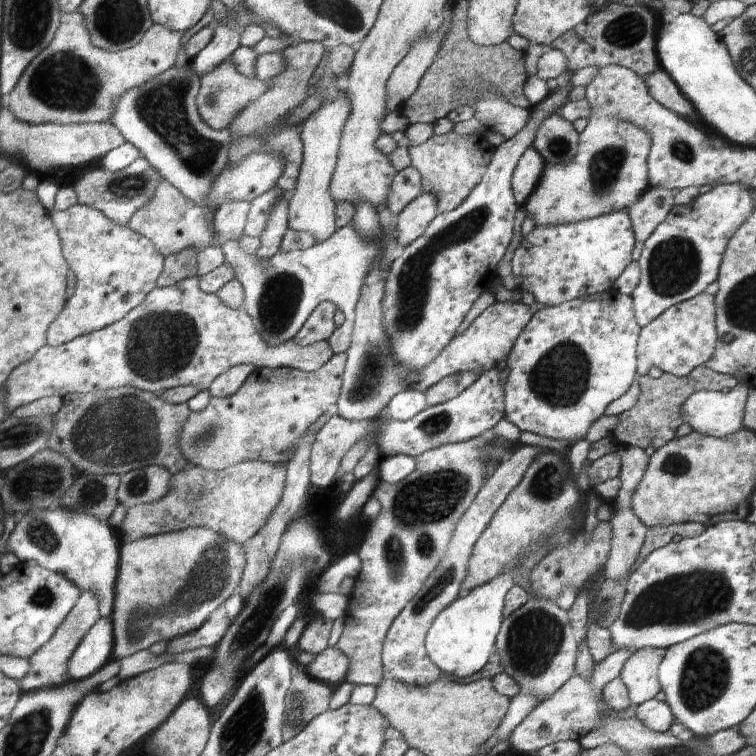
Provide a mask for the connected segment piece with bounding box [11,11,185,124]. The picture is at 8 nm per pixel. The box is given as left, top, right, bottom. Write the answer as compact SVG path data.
M63 12L55 41L32 62L12 93L11 111L32 124L112 121L116 102L130 90L144 86L184 61L184 49L184 31L154 24L136 46L121 51L106 50L95 45L82 12Z

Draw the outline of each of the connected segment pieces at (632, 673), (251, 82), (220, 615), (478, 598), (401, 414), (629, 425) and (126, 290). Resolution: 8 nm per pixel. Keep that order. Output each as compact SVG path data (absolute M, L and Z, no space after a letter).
M641 648L635 650L626 660L619 677L627 688L631 704L635 707L654 699L662 690L656 672L665 652L666 649L663 648Z
M227 57L222 64L216 66L214 70L210 70L203 74L202 88L200 89L199 108L203 120L214 130L226 129L238 114L240 110L244 110L246 102L252 102L256 98L260 98L260 94L264 94L270 84L268 81L261 81L256 78L248 78L244 74L240 74L234 64L232 58Z
M223 605L216 607L210 618L200 626L200 630L170 641L167 652L177 655L183 651L198 650L202 646L215 648L224 638L224 634L226 634L226 630L230 626L230 620Z
M510 566L490 582L463 598L456 598L434 618L425 636L425 649L430 660L441 670L462 680L482 670L495 651L499 630L506 610L506 596L515 585L516 570Z
M406 389L390 399L381 416L390 420L407 421L426 407L428 404L425 393L416 389Z
M707 365L697 366L687 377L678 377L670 373L662 373L659 378L653 379L649 375L638 379L640 394L636 404L624 411L619 426L614 429L613 436L620 446L640 447L642 450L649 446L658 450L676 436L676 430L683 424L684 402L696 393L696 390L721 391L724 388L734 389L738 380L732 375L718 373Z
M78 204L65 211L56 210L52 215L64 241L64 254L67 255L68 262L77 275L77 286L73 297L69 298L66 310L60 314L56 324L49 330L49 345L62 346L85 334L104 330L120 322L135 308L142 306L152 290L156 290L159 286L160 277L163 276L167 265L167 256L156 248L156 243L147 235L132 230L130 225L122 226L114 222L104 214L104 211L91 206Z

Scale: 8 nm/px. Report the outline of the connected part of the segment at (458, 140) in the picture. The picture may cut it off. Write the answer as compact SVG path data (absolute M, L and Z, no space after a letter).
M454 131L444 135L432 135L426 142L412 144L407 138L411 165L420 173L422 193L436 195L439 214L451 213L474 192L475 187L487 172L487 166L495 154L495 147L485 134L461 135Z

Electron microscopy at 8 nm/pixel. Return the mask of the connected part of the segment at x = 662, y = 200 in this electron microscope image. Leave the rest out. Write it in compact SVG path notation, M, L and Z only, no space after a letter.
M648 188L640 200L629 210L632 226L635 226L636 250L634 260L638 260L640 250L647 238L660 224L667 220L668 213L674 208L674 190Z

